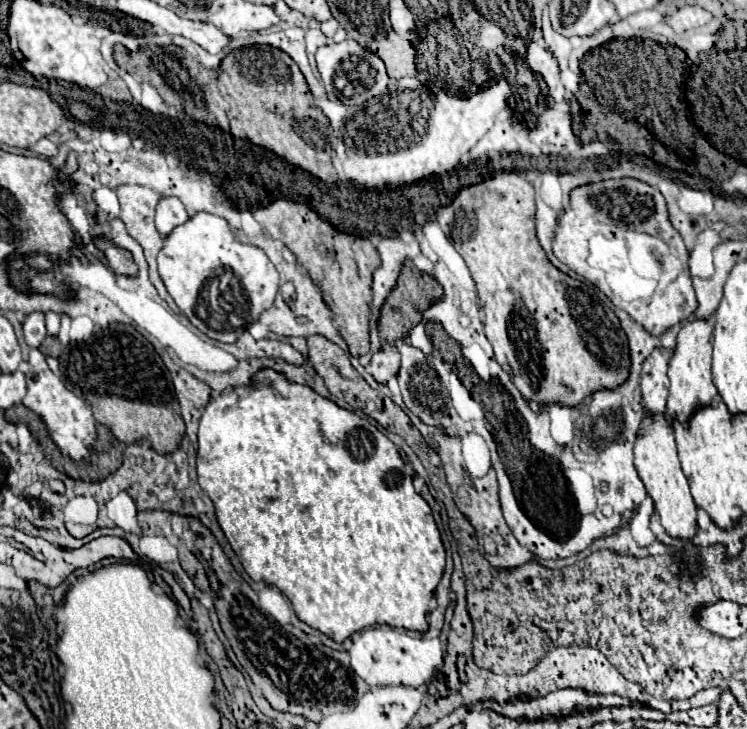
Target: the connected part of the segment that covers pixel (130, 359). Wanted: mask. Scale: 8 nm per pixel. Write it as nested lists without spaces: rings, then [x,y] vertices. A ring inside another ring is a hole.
[[[110,324],[86,342],[64,346],[58,360],[66,388],[84,398],[94,410],[94,418],[110,428],[120,442],[140,442],[146,438],[158,454],[176,450],[184,436],[184,422],[180,434],[180,404],[170,372],[140,332],[128,324]]]

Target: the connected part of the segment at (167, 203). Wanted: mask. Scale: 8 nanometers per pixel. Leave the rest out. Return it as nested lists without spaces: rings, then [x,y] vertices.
[[[174,196],[160,198],[156,206],[156,228],[164,238],[172,228],[176,228],[180,222],[186,222],[186,220],[188,220],[188,212],[178,198]]]

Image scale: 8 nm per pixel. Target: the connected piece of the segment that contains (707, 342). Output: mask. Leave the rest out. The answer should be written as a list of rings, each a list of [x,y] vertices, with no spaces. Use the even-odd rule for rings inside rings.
[[[704,318],[688,320],[682,324],[682,330],[678,334],[676,348],[670,360],[670,368],[668,368],[670,396],[668,396],[666,418],[670,422],[674,416],[680,422],[686,422],[694,410],[708,406],[714,400],[714,396],[718,396],[718,390],[712,382],[712,330],[714,328],[710,320],[704,320]]]

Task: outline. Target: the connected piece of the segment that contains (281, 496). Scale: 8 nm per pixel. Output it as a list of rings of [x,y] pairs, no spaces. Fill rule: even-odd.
[[[262,368],[254,374],[252,382],[254,384],[248,386],[228,388],[220,392],[216,398],[210,398],[199,421],[196,458],[198,482],[214,502],[218,524],[224,530],[232,550],[238,554],[248,576],[278,586],[282,594],[290,600],[296,616],[308,626],[330,636],[334,642],[344,642],[356,630],[374,624],[388,624],[392,628],[406,628],[424,634],[428,630],[426,622],[428,602],[444,572],[444,546],[432,510],[428,502],[414,490],[412,476],[404,470],[396,446],[374,424],[370,424],[368,418],[360,418],[358,414],[340,408],[336,402],[320,396],[306,384],[290,382],[278,370]]]

